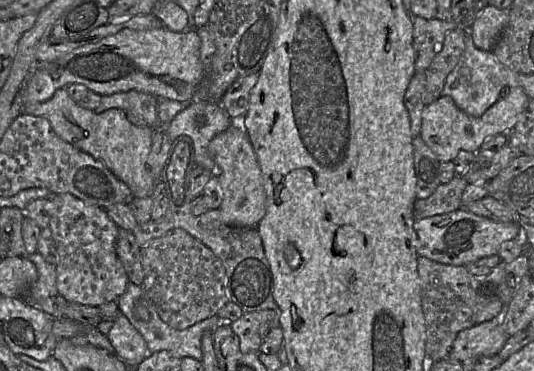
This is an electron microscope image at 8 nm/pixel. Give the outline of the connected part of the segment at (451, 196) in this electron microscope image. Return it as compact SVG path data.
M455 175L448 183L440 184L429 197L416 199L413 207L414 220L458 210L468 184L462 176Z

